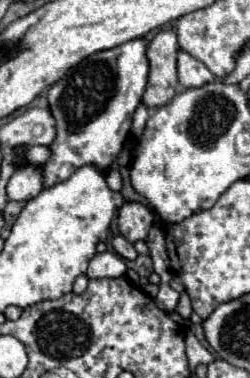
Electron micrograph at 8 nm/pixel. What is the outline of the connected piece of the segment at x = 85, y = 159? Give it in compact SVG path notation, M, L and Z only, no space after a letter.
M135 38L117 48L91 54L49 88L47 100L57 120L57 138L49 146L53 156L43 164L45 188L67 180L85 164L95 164L101 172L109 170L129 134L133 112L141 104L147 74L147 40Z

